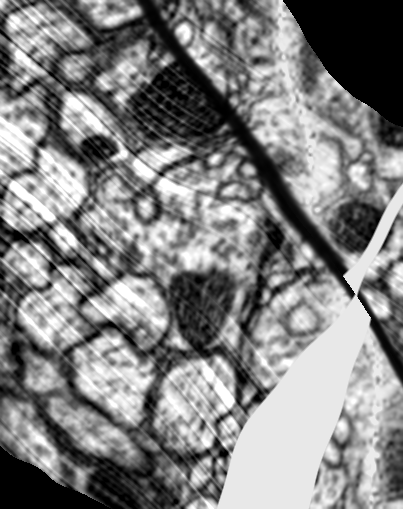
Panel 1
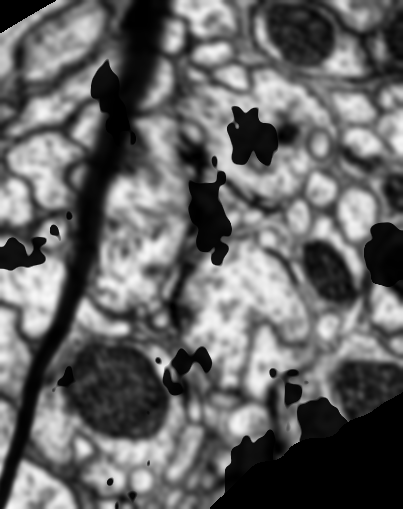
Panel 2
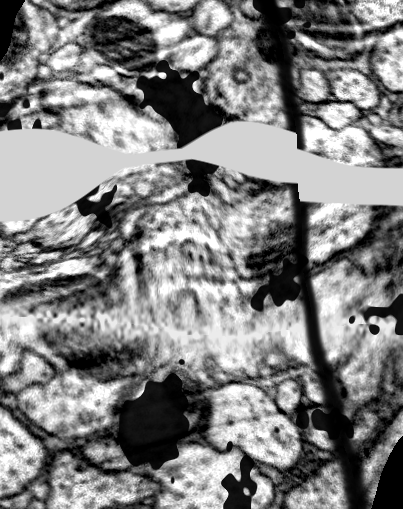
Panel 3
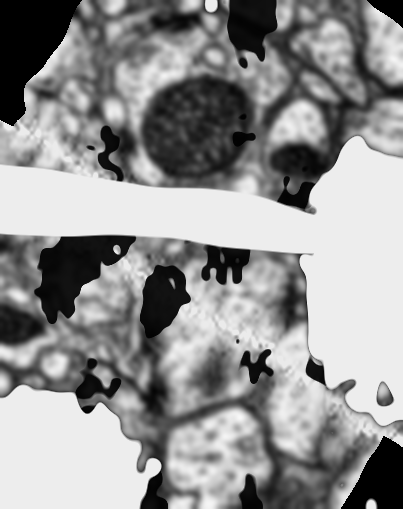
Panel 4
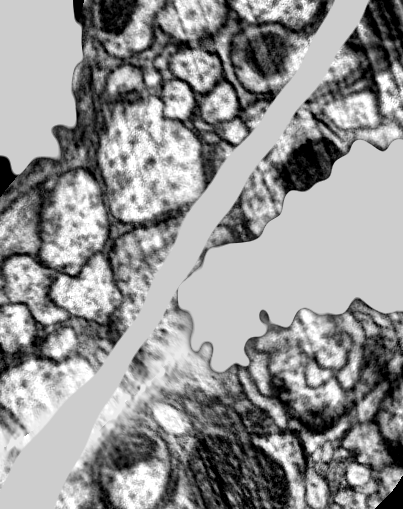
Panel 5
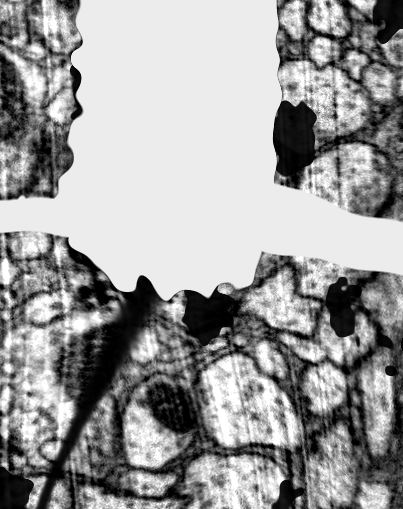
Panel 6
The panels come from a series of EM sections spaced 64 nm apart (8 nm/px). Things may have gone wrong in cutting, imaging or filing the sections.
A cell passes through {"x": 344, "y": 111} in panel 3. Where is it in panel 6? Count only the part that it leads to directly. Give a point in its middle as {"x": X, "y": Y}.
{"x": 325, "y": 51}

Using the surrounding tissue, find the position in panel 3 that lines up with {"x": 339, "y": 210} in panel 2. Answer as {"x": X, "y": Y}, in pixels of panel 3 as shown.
{"x": 181, "y": 6}

